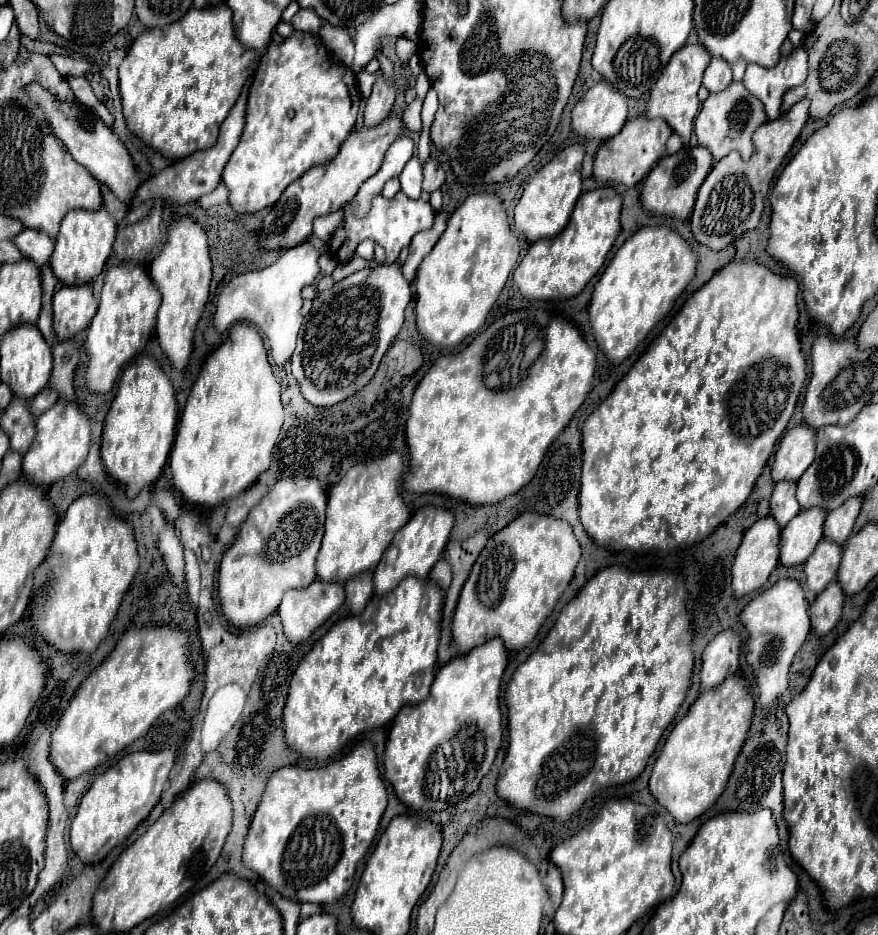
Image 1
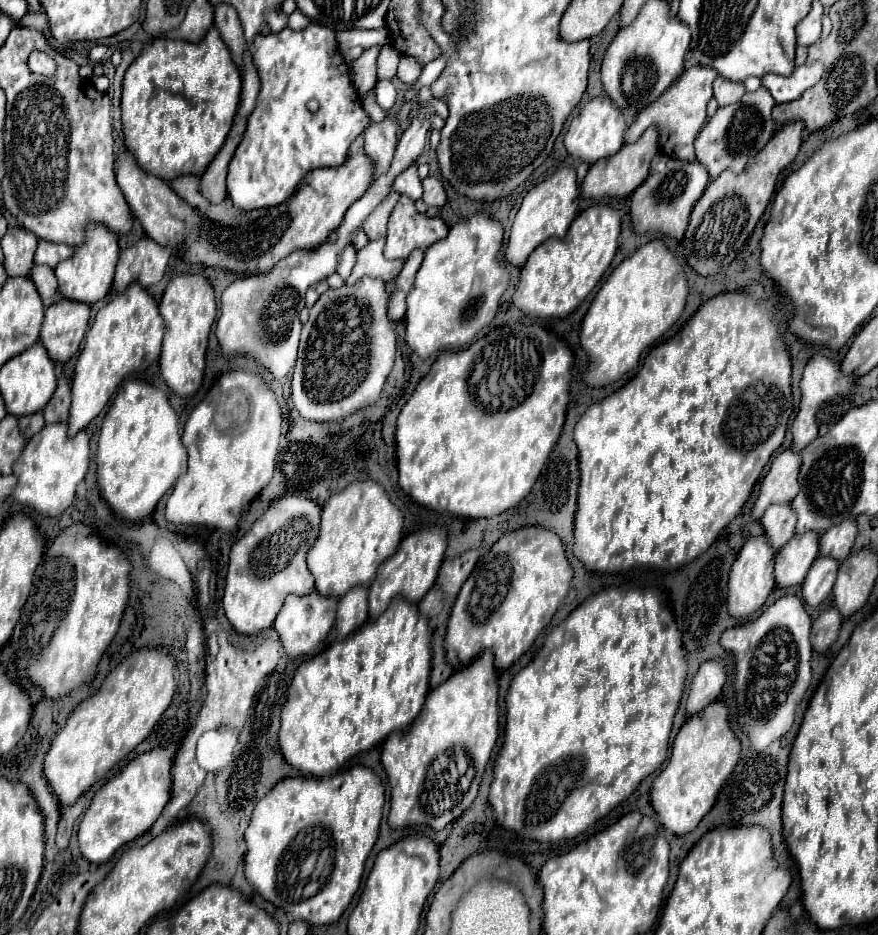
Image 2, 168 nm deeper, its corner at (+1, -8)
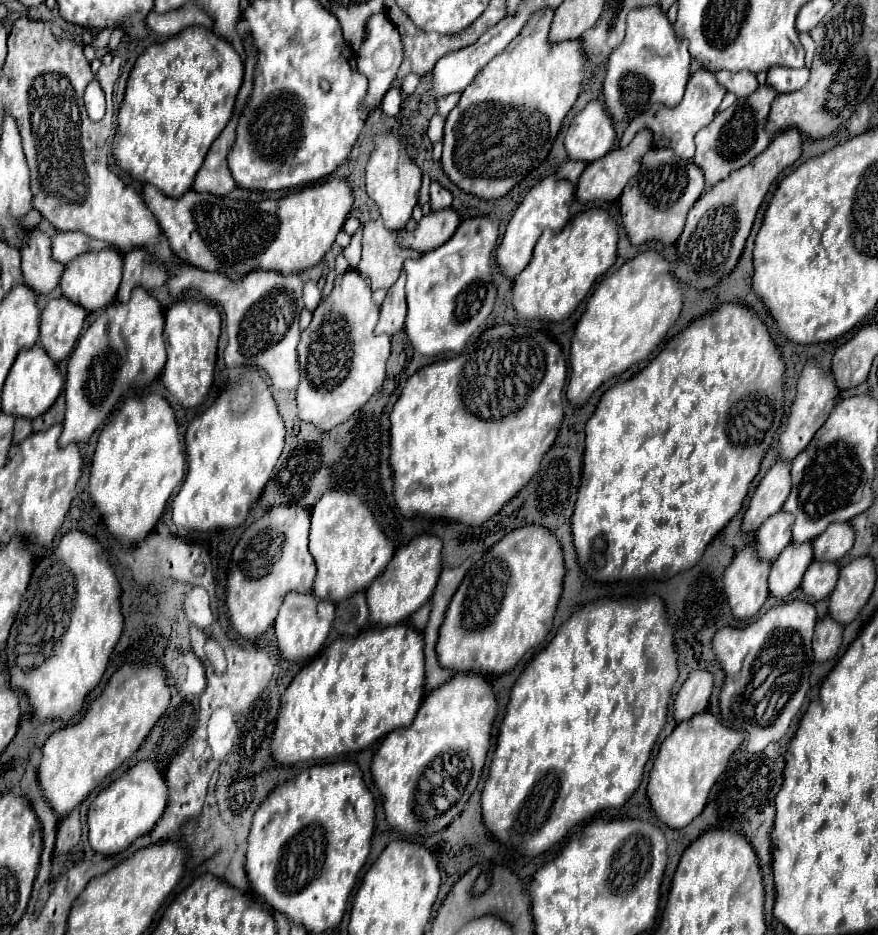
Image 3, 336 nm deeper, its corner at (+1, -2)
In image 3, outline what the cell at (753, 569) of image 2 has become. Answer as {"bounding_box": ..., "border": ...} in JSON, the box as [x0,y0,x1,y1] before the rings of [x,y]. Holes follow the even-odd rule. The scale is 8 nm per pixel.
{"bounding_box":[725,545,771,619],"border":[[[753,545],[739,551],[725,571],[725,595],[735,619],[753,617],[765,603],[771,563],[757,557]]]}

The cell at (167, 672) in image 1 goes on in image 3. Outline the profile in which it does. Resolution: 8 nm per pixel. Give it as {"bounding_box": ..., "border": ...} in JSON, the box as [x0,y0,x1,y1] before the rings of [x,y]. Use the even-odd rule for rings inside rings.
{"bounding_box":[39,665,169,817],"border":[[[123,665],[113,673],[109,679],[109,685],[103,689],[103,693],[89,705],[83,719],[71,727],[55,731],[43,745],[43,759],[39,763],[39,783],[45,795],[47,805],[61,817],[69,815],[77,805],[83,803],[83,799],[99,787],[99,783],[113,773],[125,759],[129,759],[139,745],[147,739],[153,725],[159,721],[159,717],[165,713],[169,705],[169,685],[165,681],[165,671],[157,665],[151,667],[135,667],[135,665]]]}

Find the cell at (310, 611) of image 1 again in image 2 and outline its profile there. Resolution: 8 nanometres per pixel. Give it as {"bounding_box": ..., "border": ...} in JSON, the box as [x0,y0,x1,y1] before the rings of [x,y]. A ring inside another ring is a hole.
{"bounding_box":[273,593,337,657],"border":[[[311,593],[311,595],[305,595],[305,597],[289,595],[285,599],[273,627],[281,637],[285,653],[291,655],[291,657],[299,657],[299,655],[309,655],[309,653],[315,651],[319,641],[323,641],[325,635],[329,633],[329,629],[333,627],[335,615],[337,615],[337,599],[321,597],[319,593]]]}

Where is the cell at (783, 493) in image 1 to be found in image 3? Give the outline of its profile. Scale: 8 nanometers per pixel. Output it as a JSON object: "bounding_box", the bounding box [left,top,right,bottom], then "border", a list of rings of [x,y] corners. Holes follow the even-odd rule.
{"bounding_box":[755,511,793,561],"border":[[[779,511],[757,529],[755,547],[761,559],[775,561],[779,553],[791,543],[791,523],[793,515]]]}

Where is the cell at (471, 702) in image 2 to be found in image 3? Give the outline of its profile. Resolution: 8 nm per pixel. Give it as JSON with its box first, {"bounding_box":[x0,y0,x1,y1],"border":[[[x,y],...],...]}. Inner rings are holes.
{"bounding_box":[371,675,497,837],"border":[[[455,675],[443,687],[425,697],[411,727],[395,729],[381,741],[381,747],[371,763],[371,773],[377,789],[383,793],[383,809],[391,827],[399,829],[401,833],[425,837],[445,829],[463,811],[485,765],[495,713],[497,703],[493,689],[481,675]]]}

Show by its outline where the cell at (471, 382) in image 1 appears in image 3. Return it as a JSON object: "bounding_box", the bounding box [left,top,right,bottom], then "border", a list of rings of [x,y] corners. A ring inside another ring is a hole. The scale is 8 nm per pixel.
{"bounding_box":[389,325,567,527],"border":[[[523,325],[491,327],[461,355],[431,363],[413,373],[391,413],[389,463],[399,511],[405,517],[449,519],[473,527],[499,515],[539,471],[543,455],[559,433],[565,379],[567,367],[561,347],[543,331]]]}

